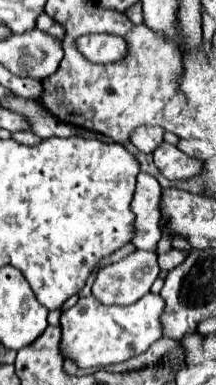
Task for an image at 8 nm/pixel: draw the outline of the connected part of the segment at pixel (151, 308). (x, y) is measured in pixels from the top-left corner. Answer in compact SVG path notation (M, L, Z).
M149 293L141 297L137 303L127 307L103 305L93 295L81 297L71 309L61 315L61 343L59 351L63 359L71 359L81 369L89 367L107 367L115 363L123 363L131 357L145 353L155 341L163 337L161 315L165 309L165 301L161 295Z

